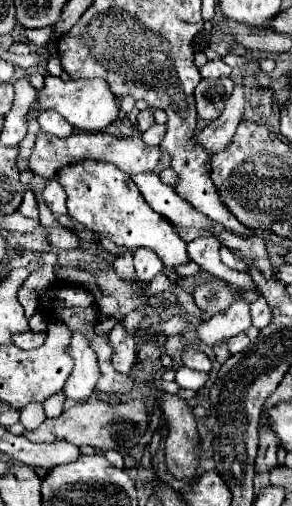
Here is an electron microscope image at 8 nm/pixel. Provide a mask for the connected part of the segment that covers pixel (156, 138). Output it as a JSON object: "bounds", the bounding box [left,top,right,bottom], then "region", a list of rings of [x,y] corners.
{"bounds":[143,123,167,145],"region":[[[155,123],[151,129],[147,129],[147,131],[143,133],[143,141],[145,141],[145,143],[151,143],[151,145],[159,145],[165,133],[167,133],[167,125]]]}

